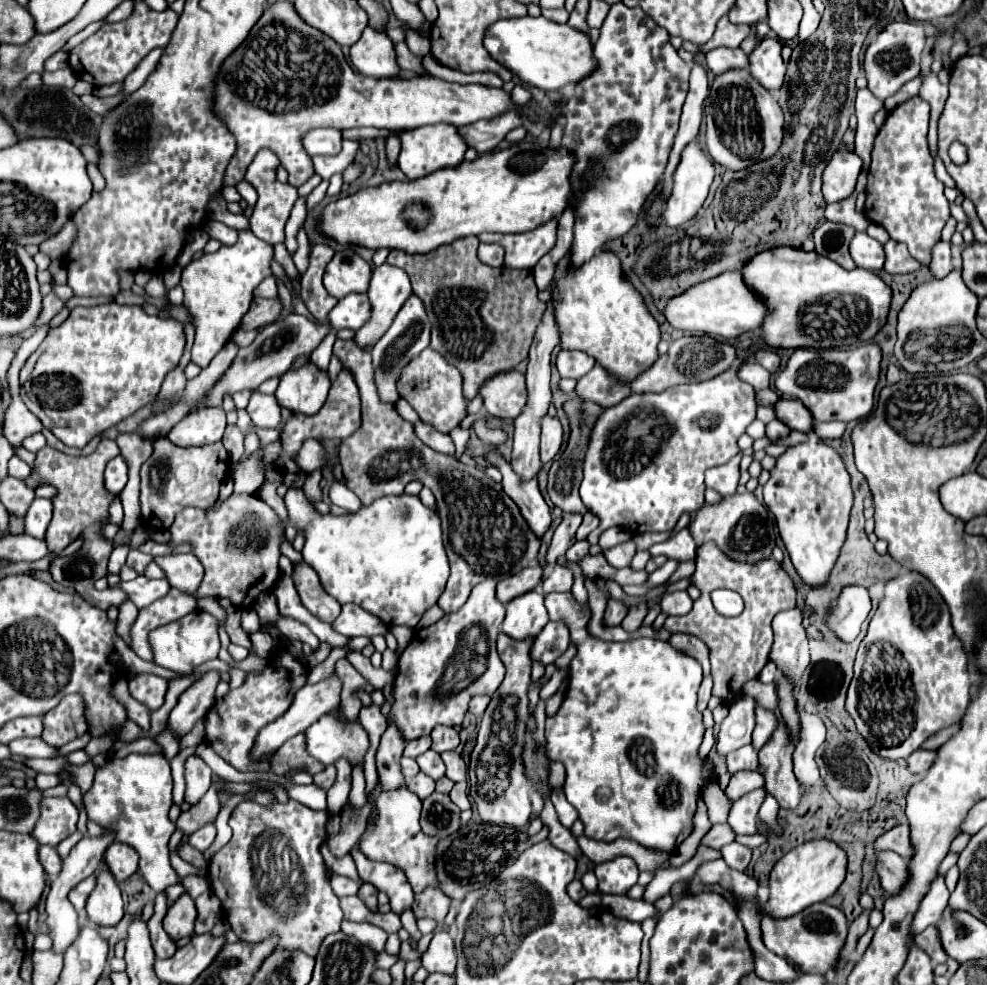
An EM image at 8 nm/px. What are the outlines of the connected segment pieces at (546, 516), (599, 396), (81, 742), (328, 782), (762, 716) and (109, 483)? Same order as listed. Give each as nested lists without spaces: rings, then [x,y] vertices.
[[[490,453],[488,461],[498,467],[504,475],[504,491],[508,493],[508,497],[518,505],[522,517],[526,519],[528,527],[532,529],[532,533],[542,539],[544,533],[548,531],[550,523],[552,523],[552,515],[550,515],[550,507],[546,505],[540,489],[538,489],[538,481],[532,479],[530,483],[520,483],[520,477],[512,471],[512,467],[508,465],[508,461],[504,461],[498,453]]]
[[[596,365],[588,375],[584,375],[578,381],[574,393],[580,399],[600,403],[600,407],[608,407],[608,405],[614,405],[616,401],[622,401],[624,397],[628,397],[630,387],[626,387],[622,383],[614,383],[606,375],[606,371],[600,369],[600,365]]]
[[[85,733],[82,737],[79,737],[74,741],[60,747],[59,754],[62,756],[66,756],[73,751],[84,749],[90,740],[91,735],[89,733]]]
[[[335,763],[332,765],[325,765],[327,766],[326,770],[330,770],[330,776],[314,776],[314,783],[321,788],[325,789],[326,791],[334,784],[336,780],[336,768],[334,766]]]
[[[756,705],[756,729],[754,729],[754,735],[752,735],[752,745],[756,749],[760,749],[770,739],[774,729],[776,729],[774,711],[766,711],[760,705]]]
[[[116,457],[116,459],[112,459],[110,463],[108,463],[108,467],[106,467],[106,471],[104,471],[104,483],[106,483],[106,487],[108,487],[108,491],[112,491],[112,493],[120,493],[122,489],[124,489],[124,485],[126,485],[126,481],[128,481],[128,467],[126,467],[126,461],[124,461],[124,457]]]

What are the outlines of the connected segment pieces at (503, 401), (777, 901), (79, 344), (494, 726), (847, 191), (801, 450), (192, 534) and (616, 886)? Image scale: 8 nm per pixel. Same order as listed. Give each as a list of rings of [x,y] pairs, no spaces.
[[[508,371],[492,377],[480,387],[484,409],[502,419],[516,419],[526,405],[526,379],[518,371]]]
[[[808,841],[800,847],[786,853],[772,869],[770,875],[770,899],[768,899],[768,913],[772,917],[792,917],[806,907],[828,899],[844,881],[846,877],[846,851],[834,841]]]
[[[108,303],[108,305],[94,305],[94,307],[74,307],[70,311],[70,317],[58,325],[56,329],[50,329],[50,333],[46,335],[46,339],[40,343],[38,351],[32,353],[28,357],[28,361],[24,363],[22,371],[20,371],[20,397],[24,399],[24,405],[40,419],[40,423],[50,429],[54,433],[54,437],[58,437],[64,445],[68,447],[86,447],[86,443],[90,439],[94,439],[98,433],[102,433],[104,429],[108,427],[114,427],[116,423],[120,423],[122,419],[126,419],[128,415],[136,413],[138,409],[150,405],[158,391],[160,391],[160,385],[166,377],[166,373],[170,369],[174,369],[182,357],[182,351],[184,351],[184,343],[186,343],[186,337],[184,337],[184,325],[176,319],[162,319],[162,317],[152,317],[152,315],[146,315],[142,307],[138,305],[118,305],[118,303]]]
[[[500,633],[496,641],[496,649],[500,653],[500,661],[506,667],[506,677],[498,691],[492,695],[490,705],[484,711],[478,729],[478,741],[470,755],[470,795],[478,805],[478,813],[482,821],[494,825],[512,825],[524,827],[530,821],[530,791],[532,779],[524,771],[524,763],[520,761],[524,743],[526,743],[526,729],[530,721],[528,709],[528,689],[530,689],[530,647],[532,639],[528,641],[514,641],[508,635]]]
[[[840,145],[822,175],[824,179],[822,195],[826,203],[844,201],[854,193],[860,167],[862,167],[862,159],[852,149]]]
[[[818,439],[790,447],[778,457],[770,481],[764,485],[764,503],[776,517],[780,537],[788,555],[806,585],[820,589],[846,541],[846,527],[852,509],[850,475],[840,455]]]
[[[230,495],[218,511],[202,511],[202,509],[194,509],[188,507],[184,511],[180,511],[180,515],[176,515],[172,527],[172,543],[192,543],[194,547],[194,555],[202,561],[206,575],[204,581],[198,589],[198,599],[200,597],[228,597],[236,607],[250,607],[254,603],[254,599],[258,599],[258,595],[262,591],[268,591],[274,587],[280,569],[278,569],[278,559],[280,559],[280,519],[276,517],[276,513],[264,503],[260,501],[256,495]]]
[[[616,857],[612,861],[600,863],[594,867],[600,893],[608,895],[626,895],[638,881],[638,865],[632,857]]]

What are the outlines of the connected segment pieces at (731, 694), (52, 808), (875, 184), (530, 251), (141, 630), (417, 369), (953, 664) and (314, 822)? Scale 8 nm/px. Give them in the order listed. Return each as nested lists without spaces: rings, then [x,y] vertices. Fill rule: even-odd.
[[[704,543],[698,547],[696,555],[696,571],[692,575],[692,583],[702,591],[702,595],[696,599],[692,611],[688,615],[678,615],[678,617],[668,617],[664,627],[672,633],[690,633],[700,637],[708,647],[710,647],[710,663],[712,663],[712,677],[714,677],[714,695],[720,697],[722,701],[734,701],[740,695],[740,687],[752,679],[758,677],[762,667],[768,663],[768,653],[772,647],[772,619],[776,613],[796,607],[796,589],[788,573],[774,561],[774,559],[762,559],[760,563],[736,563],[734,559],[728,559],[716,543]],[[714,589],[732,589],[742,595],[746,607],[738,617],[722,617],[710,603],[710,591]]]
[[[46,797],[40,803],[40,819],[32,835],[42,845],[58,845],[72,831],[76,831],[78,809],[68,797]]]
[[[912,97],[898,105],[882,125],[882,129],[876,135],[874,149],[872,149],[872,165],[868,173],[868,187],[866,187],[866,215],[870,221],[882,225],[894,241],[904,241],[908,245],[908,251],[914,259],[918,259],[922,265],[928,265],[932,245],[940,241],[940,231],[946,225],[950,217],[950,203],[944,197],[944,185],[936,179],[934,167],[932,167],[932,155],[928,149],[928,117],[930,117],[930,105],[922,101],[920,97]]]
[[[550,219],[548,223],[544,223],[544,227],[536,227],[536,231],[526,231],[518,235],[482,233],[478,239],[482,243],[502,245],[505,251],[506,268],[530,270],[542,255],[546,255],[554,247],[556,225],[558,225],[558,219]]]
[[[170,589],[170,593],[162,599],[152,603],[150,607],[138,613],[138,619],[132,627],[132,649],[140,659],[152,661],[152,647],[148,643],[148,633],[164,623],[172,623],[174,619],[182,619],[184,615],[196,611],[196,599]]]
[[[432,347],[424,349],[422,355],[414,357],[402,371],[398,381],[400,397],[404,397],[418,415],[434,425],[442,433],[450,433],[458,423],[468,415],[468,399],[462,393],[462,375],[456,367],[452,367],[438,351]]]
[[[908,571],[886,583],[886,593],[878,605],[854,663],[854,679],[848,689],[846,709],[856,721],[860,735],[880,757],[902,759],[922,747],[936,731],[958,723],[970,705],[968,655],[956,637],[948,607],[942,595],[920,573]]]
[[[290,799],[286,805],[276,803],[274,807],[262,807],[252,801],[244,801],[232,811],[228,821],[232,827],[232,839],[212,857],[208,873],[214,877],[212,891],[222,901],[222,909],[228,915],[232,931],[240,939],[258,943],[278,937],[276,949],[284,947],[284,951],[304,951],[306,955],[314,957],[324,935],[340,931],[340,903],[330,887],[326,865],[320,853],[320,847],[326,841],[328,817],[328,811],[314,811],[294,799]]]

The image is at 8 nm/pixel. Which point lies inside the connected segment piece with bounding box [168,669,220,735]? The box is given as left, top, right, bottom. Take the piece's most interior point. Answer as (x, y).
(193, 704)

